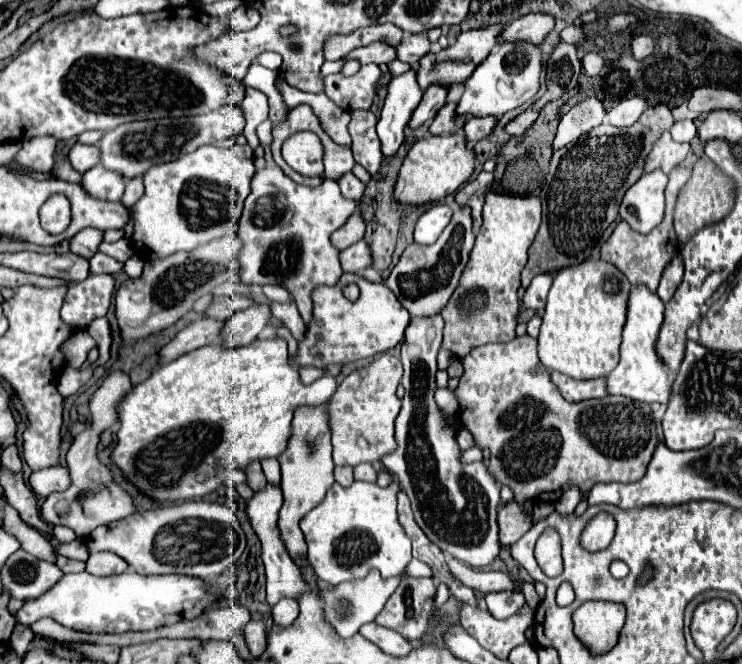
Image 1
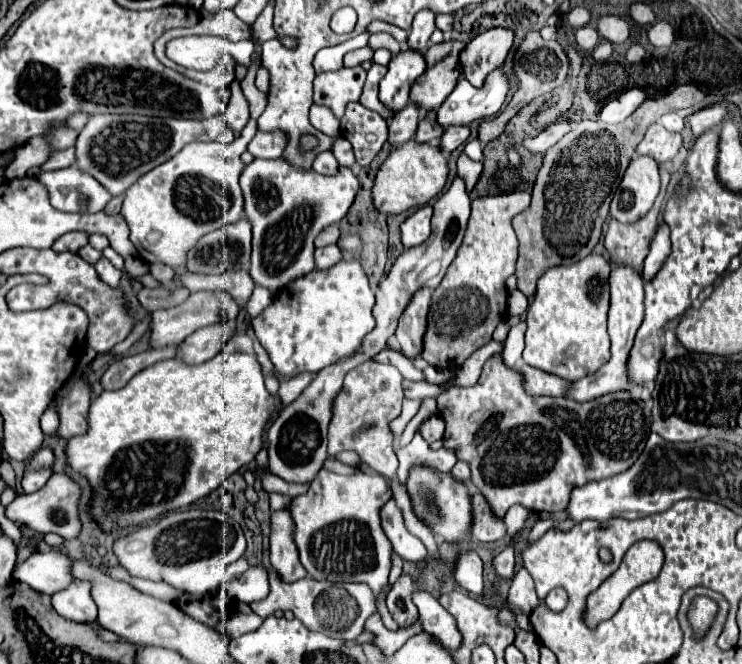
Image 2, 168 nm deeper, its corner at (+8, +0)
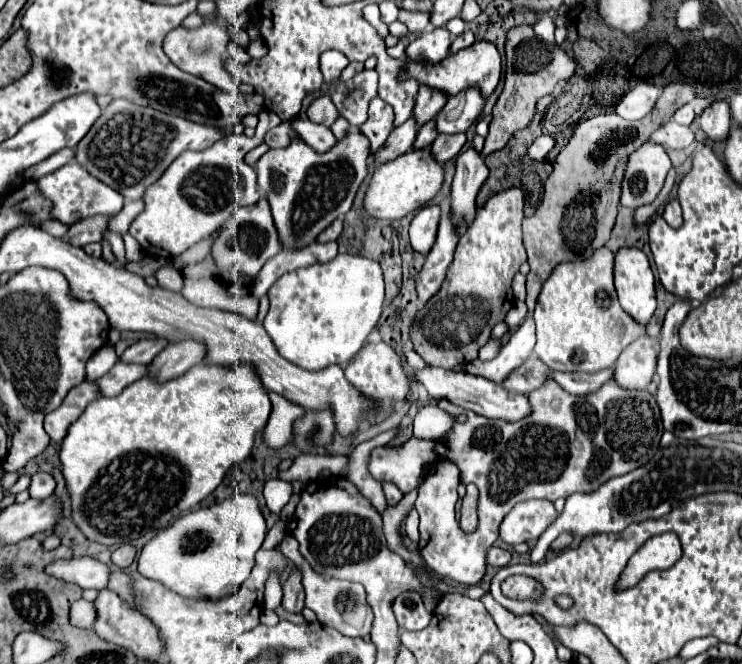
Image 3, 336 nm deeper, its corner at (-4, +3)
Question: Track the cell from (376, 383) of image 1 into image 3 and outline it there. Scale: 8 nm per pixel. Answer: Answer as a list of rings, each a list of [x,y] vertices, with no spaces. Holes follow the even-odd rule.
[[[368,341],[358,351],[358,355],[348,363],[348,367],[344,369],[344,373],[346,373],[346,379],[350,383],[354,383],[356,389],[364,391],[364,395],[376,399],[382,405],[382,411],[376,417],[370,417],[368,419],[370,425],[376,425],[376,423],[384,421],[394,411],[394,405],[398,401],[404,401],[406,395],[408,395],[408,391],[410,391],[408,369],[404,367],[402,357],[396,355],[396,351],[388,343],[384,343],[384,341]]]

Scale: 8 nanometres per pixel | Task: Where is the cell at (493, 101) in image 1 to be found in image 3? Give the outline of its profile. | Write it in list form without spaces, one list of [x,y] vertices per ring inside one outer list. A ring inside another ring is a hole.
[[[478,89],[460,91],[452,99],[448,99],[444,109],[438,113],[438,117],[436,117],[438,133],[448,133],[448,135],[464,133],[480,117],[484,103],[486,103],[486,99],[480,95]],[[452,109],[460,109],[460,115],[458,115],[458,119],[446,121],[446,113]]]

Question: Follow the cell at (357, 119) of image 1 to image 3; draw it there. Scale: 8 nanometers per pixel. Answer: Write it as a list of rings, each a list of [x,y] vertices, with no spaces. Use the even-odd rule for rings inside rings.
[[[380,97],[372,99],[370,109],[368,109],[368,121],[364,125],[360,125],[360,131],[364,131],[364,135],[372,143],[372,151],[376,151],[378,147],[384,145],[384,141],[388,139],[388,135],[392,131],[392,121],[394,121],[392,107],[388,103],[384,103]]]

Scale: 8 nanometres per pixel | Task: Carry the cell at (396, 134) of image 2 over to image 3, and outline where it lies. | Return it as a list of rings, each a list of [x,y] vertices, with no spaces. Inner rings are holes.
[[[408,119],[406,123],[402,123],[400,127],[392,129],[392,133],[388,135],[386,143],[380,147],[380,151],[376,151],[372,157],[376,161],[376,165],[382,165],[386,161],[392,161],[400,155],[404,155],[406,151],[412,149],[412,143],[416,139],[416,121]]]

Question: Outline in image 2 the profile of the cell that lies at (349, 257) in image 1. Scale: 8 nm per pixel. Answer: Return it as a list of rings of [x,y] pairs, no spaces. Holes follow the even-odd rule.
[[[332,244],[332,246],[324,246],[324,248],[316,248],[316,266],[320,268],[320,270],[328,270],[328,268],[332,268],[332,266],[336,266],[340,260],[342,260],[342,252],[340,252],[340,248],[336,246],[336,244]]]

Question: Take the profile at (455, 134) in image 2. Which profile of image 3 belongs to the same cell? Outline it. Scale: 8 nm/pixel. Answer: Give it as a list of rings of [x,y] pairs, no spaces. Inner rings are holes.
[[[460,133],[460,135],[438,135],[436,141],[432,143],[432,155],[438,163],[446,163],[460,153],[464,143],[466,143],[464,133]]]

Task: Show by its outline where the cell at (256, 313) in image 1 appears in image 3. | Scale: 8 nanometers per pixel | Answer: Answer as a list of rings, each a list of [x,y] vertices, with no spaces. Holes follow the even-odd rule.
[[[180,341],[166,345],[148,365],[146,377],[164,383],[184,375],[190,367],[204,361],[204,345],[196,341]]]

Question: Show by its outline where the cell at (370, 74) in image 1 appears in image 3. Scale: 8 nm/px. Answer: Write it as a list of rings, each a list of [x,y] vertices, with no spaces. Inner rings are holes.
[[[364,69],[346,83],[334,79],[328,83],[328,93],[332,101],[336,101],[338,113],[346,117],[350,125],[362,125],[368,119],[368,103],[378,95],[378,73]]]

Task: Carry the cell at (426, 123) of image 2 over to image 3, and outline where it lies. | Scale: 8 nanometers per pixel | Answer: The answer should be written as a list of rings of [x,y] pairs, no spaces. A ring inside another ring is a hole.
[[[428,121],[420,127],[418,135],[416,135],[416,141],[414,141],[414,149],[426,149],[434,139],[436,139],[438,131],[436,131],[436,123],[434,121]]]

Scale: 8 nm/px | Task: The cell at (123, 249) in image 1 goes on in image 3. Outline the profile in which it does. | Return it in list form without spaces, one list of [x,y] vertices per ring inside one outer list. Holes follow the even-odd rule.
[[[130,233],[124,235],[124,243],[126,243],[126,259],[128,259],[128,261],[136,261],[136,259],[140,259],[140,255],[142,255],[140,245],[138,245],[138,241],[136,241]]]

